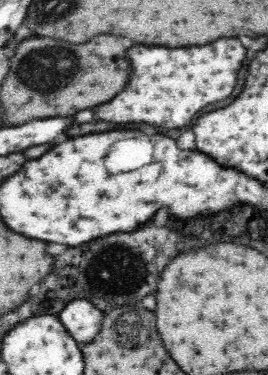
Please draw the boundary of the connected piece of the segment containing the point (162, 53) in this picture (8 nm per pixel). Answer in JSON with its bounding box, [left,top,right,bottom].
[94,39,246,129]

